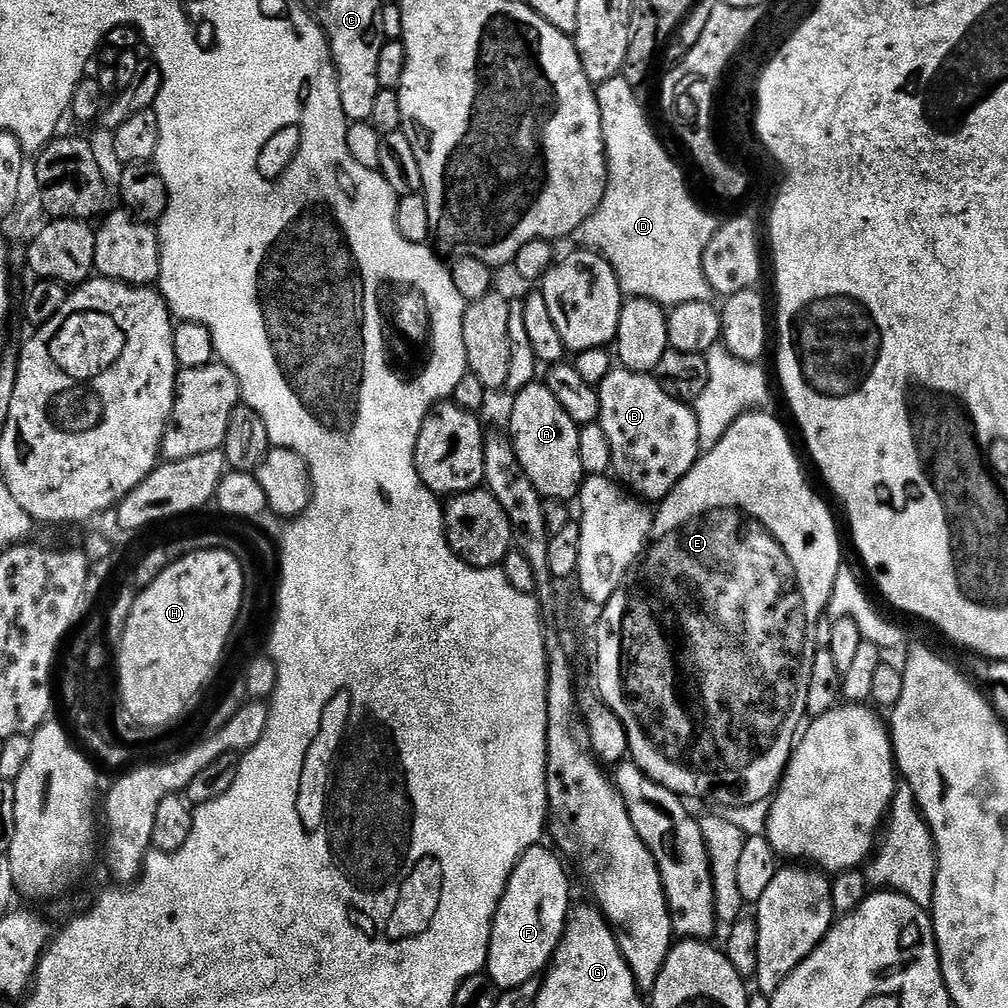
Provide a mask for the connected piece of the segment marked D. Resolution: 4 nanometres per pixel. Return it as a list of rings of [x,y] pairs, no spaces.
[[[623,75],[610,78],[596,88],[598,106],[602,114],[604,131],[604,155],[608,158],[608,185],[602,202],[574,234],[579,247],[600,253],[614,270],[620,283],[620,290],[628,298],[652,300],[663,305],[664,300],[683,302],[686,300],[708,300],[713,295],[712,287],[706,282],[704,255],[706,246],[714,238],[718,227],[706,209],[700,208],[692,197],[680,168],[668,157],[666,149],[660,145],[644,108],[640,105],[637,89],[626,82]]]

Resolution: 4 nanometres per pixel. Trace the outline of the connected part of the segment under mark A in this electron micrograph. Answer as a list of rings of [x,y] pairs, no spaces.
[[[533,382],[527,384],[520,392],[515,393],[512,404],[512,428],[510,427],[510,435],[512,437],[512,445],[518,454],[518,462],[522,462],[522,470],[526,470],[526,474],[530,478],[530,482],[534,482],[534,486],[539,490],[541,496],[550,500],[562,500],[572,502],[580,495],[580,485],[583,483],[586,473],[582,470],[582,458],[578,458],[578,434],[581,425],[574,422],[574,418],[570,418],[570,414],[566,414],[566,410],[562,410],[562,405],[558,403],[558,398],[554,398],[554,394],[550,394],[547,383]]]

